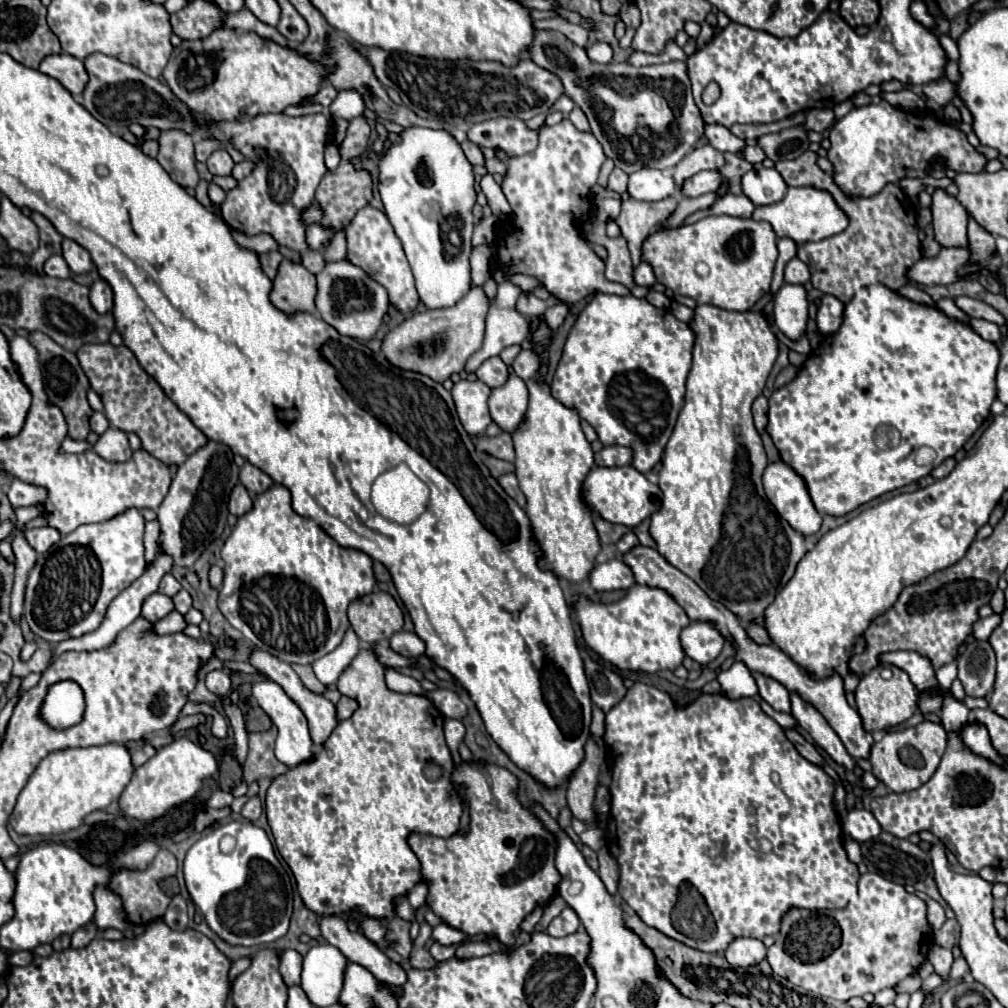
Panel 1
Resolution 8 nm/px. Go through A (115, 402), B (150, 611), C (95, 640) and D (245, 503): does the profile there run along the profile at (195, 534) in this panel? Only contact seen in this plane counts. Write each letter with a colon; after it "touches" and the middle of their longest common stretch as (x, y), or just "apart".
A: touches (193, 453)
B: apart
C: touches (168, 554)
D: touches (229, 495)

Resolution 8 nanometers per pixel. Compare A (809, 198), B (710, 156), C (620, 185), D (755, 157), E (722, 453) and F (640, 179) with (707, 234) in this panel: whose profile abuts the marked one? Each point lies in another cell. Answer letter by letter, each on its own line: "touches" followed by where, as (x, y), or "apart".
A: touches (768, 223)
B: apart
C: apart
D: apart
E: touches (722, 308)
F: apart

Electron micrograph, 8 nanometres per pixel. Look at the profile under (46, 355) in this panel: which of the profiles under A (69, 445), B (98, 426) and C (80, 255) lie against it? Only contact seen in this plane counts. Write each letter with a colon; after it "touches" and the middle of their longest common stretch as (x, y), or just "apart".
A: touches (76, 439)
B: touches (89, 420)
C: apart

